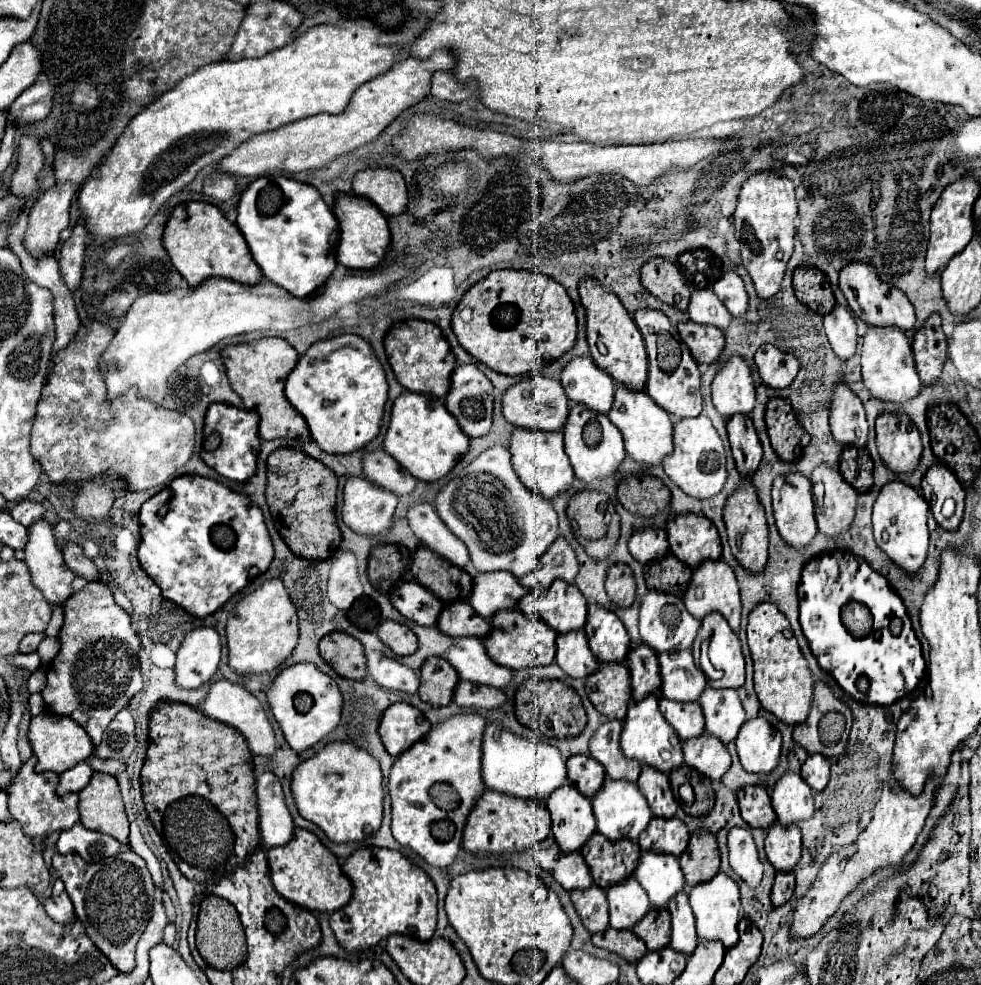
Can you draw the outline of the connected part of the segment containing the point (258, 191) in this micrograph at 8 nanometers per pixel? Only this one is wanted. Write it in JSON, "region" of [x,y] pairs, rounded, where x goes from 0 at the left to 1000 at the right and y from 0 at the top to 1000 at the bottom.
{"region":[[[290,179],[263,181],[249,191],[241,215],[241,227],[271,282],[304,303],[314,303],[330,290],[343,272],[338,238],[345,227],[320,189]]]}

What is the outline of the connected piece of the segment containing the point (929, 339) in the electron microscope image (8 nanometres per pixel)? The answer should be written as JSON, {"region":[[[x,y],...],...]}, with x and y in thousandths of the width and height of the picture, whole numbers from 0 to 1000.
{"region":[[[950,319],[932,339],[930,357],[940,388],[950,388],[958,382],[964,368],[964,341],[958,331],[958,321]]]}

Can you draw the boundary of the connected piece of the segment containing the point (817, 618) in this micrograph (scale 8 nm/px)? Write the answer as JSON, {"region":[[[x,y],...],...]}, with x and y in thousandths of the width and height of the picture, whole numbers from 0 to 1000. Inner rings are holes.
{"region":[[[852,558],[836,562],[822,571],[818,577],[818,587],[813,595],[815,605],[815,634],[820,646],[826,652],[830,666],[836,676],[852,688],[862,705],[875,713],[887,713],[895,717],[907,717],[913,711],[928,705],[942,686],[942,666],[938,650],[934,648],[924,615],[907,591],[891,581],[883,569],[873,566],[866,560]],[[866,609],[883,613],[891,625],[889,642],[881,648],[871,648],[856,629],[856,619]],[[917,627],[919,640],[915,646],[907,642],[907,629]],[[877,686],[885,688],[885,703],[875,701],[873,690]]]}

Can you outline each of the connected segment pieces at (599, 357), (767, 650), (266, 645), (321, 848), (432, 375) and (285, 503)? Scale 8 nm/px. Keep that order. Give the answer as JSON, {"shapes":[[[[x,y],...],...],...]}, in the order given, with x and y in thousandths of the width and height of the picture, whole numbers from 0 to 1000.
{"shapes":[[[[593,282],[589,288],[591,305],[597,315],[597,343],[601,349],[601,359],[606,368],[618,376],[628,388],[634,388],[642,394],[656,394],[661,382],[661,361],[652,335],[640,315],[634,311],[630,301],[624,294],[618,294],[608,282]]],[[[777,611],[767,619],[762,625],[762,656],[769,670],[769,701],[775,715],[805,737],[820,733],[828,715],[830,690],[815,656],[807,646],[805,631],[791,613]]],[[[273,587],[259,601],[251,603],[232,625],[230,634],[234,678],[243,684],[273,684],[283,678],[300,660],[304,652],[304,625],[285,587]]],[[[302,841],[294,857],[275,861],[271,869],[273,869],[277,897],[283,904],[283,908],[287,908],[292,914],[308,922],[314,922],[318,926],[334,926],[334,928],[357,916],[359,912],[357,893],[349,885],[343,869],[324,853],[320,845]]],[[[412,325],[404,327],[391,343],[393,359],[398,361],[398,372],[404,386],[418,398],[430,398],[440,402],[455,402],[459,396],[459,380],[465,372],[465,363],[459,349],[451,343],[449,333],[434,325]]],[[[283,455],[273,463],[271,508],[275,512],[281,538],[300,562],[308,566],[334,566],[347,554],[349,544],[340,520],[343,495],[343,481],[308,457]]]]}

